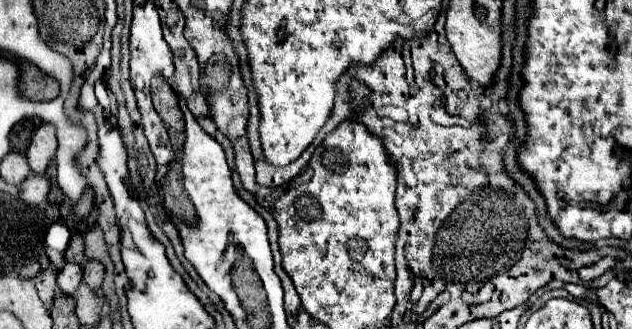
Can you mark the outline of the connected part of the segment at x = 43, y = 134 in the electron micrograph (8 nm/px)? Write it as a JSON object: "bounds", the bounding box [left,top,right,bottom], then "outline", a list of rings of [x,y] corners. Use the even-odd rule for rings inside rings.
{"bounds":[27,124,57,174],"outline":[[[43,124],[33,134],[33,140],[27,148],[27,164],[29,164],[31,172],[45,174],[49,162],[55,158],[55,150],[57,150],[55,128],[51,124]]]}

